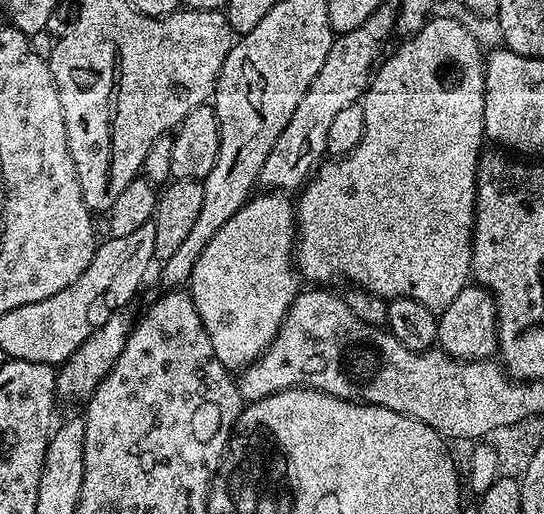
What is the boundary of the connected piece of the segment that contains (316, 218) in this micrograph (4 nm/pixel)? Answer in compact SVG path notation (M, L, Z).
M438 16L430 17L429 21L425 22L423 28L418 34L408 37L401 47L390 56L386 57L384 62L380 65L380 68L374 73L369 89L365 91L363 95L363 105L365 108L365 139L361 141L350 153L344 158L338 158L336 160L329 160L324 163L312 175L311 181L304 187L303 193L300 195L301 203L298 201L295 206L295 220L296 229L299 231L299 241L295 246L295 266L299 271L300 277L305 278L306 283L309 284L333 284L329 282L337 282L340 278L346 278L346 283L359 286L361 289L368 292L368 294L374 294L380 298L386 300L394 300L396 298L410 298L413 301L418 301L419 304L423 304L426 308L434 312L440 312L451 304L451 300L455 300L455 296L459 296L461 289L467 285L471 278L472 268L472 252L473 252L473 230L474 230L474 218L476 216L476 204L477 204L477 171L478 163L483 158L483 152L481 152L481 145L487 142L487 137L484 128L484 98L485 98L485 59L486 55L483 53L483 48L475 40L475 36L471 36L471 32L467 32L467 28L463 28L460 17L453 16L453 18L437 18Z

